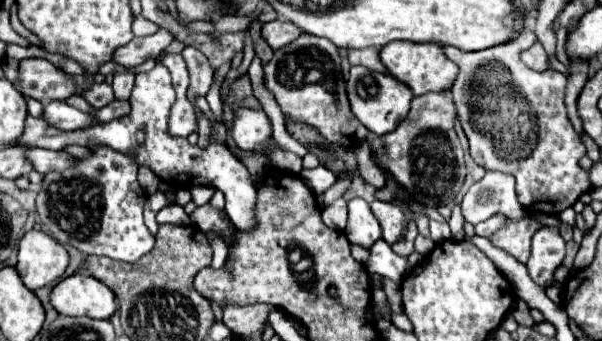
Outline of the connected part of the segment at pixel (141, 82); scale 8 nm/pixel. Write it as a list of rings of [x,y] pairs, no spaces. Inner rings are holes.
[[[155,64],[151,72],[137,74],[135,86],[129,98],[131,110],[127,116],[111,120],[109,124],[95,124],[91,128],[83,128],[77,132],[57,132],[57,128],[49,128],[41,118],[27,118],[25,132],[17,140],[17,144],[25,144],[31,148],[49,148],[49,150],[63,150],[65,146],[79,144],[93,148],[95,144],[105,144],[117,152],[125,152],[133,156],[139,166],[147,166],[151,172],[159,176],[161,182],[175,186],[175,188],[191,188],[191,186],[211,186],[225,194],[227,202],[227,216],[231,218],[233,226],[241,230],[253,228],[253,206],[255,206],[255,182],[251,180],[249,170],[233,156],[233,152],[219,142],[213,134],[209,144],[201,148],[199,144],[189,144],[187,138],[169,136],[169,110],[175,104],[175,88],[171,82],[171,74],[163,64]],[[137,132],[145,134],[145,140],[137,140]]]

